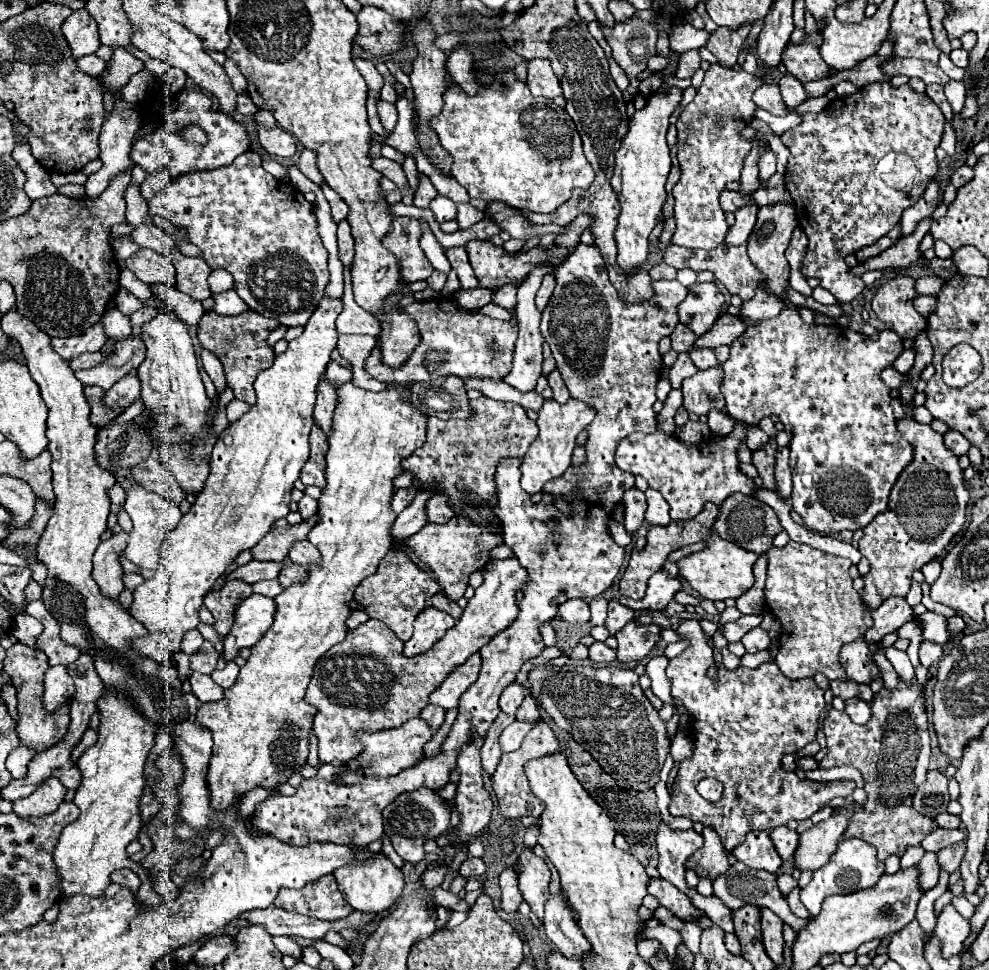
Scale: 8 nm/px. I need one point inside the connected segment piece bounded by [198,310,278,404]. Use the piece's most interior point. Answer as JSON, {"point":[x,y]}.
{"point":[248,354]}

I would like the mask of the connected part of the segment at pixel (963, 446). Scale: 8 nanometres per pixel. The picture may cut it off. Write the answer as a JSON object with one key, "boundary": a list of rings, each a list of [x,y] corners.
{"boundary":[[[948,430],[944,434],[944,442],[946,446],[956,454],[956,456],[962,456],[962,454],[968,454],[968,448],[970,448],[970,442],[956,430]]]}

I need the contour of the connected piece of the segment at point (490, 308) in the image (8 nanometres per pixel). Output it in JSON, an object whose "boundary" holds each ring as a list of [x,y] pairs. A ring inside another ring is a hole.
{"boundary":[[[486,304],[484,308],[479,309],[481,314],[489,316],[490,318],[502,318],[502,320],[510,320],[510,312],[496,306],[496,304]]]}

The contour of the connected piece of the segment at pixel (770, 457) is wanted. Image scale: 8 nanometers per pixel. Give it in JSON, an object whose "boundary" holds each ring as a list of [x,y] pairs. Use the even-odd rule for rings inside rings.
{"boundary":[[[770,438],[764,448],[752,452],[752,464],[756,466],[762,484],[768,490],[774,490],[774,450],[776,450],[776,442],[774,438]]]}

